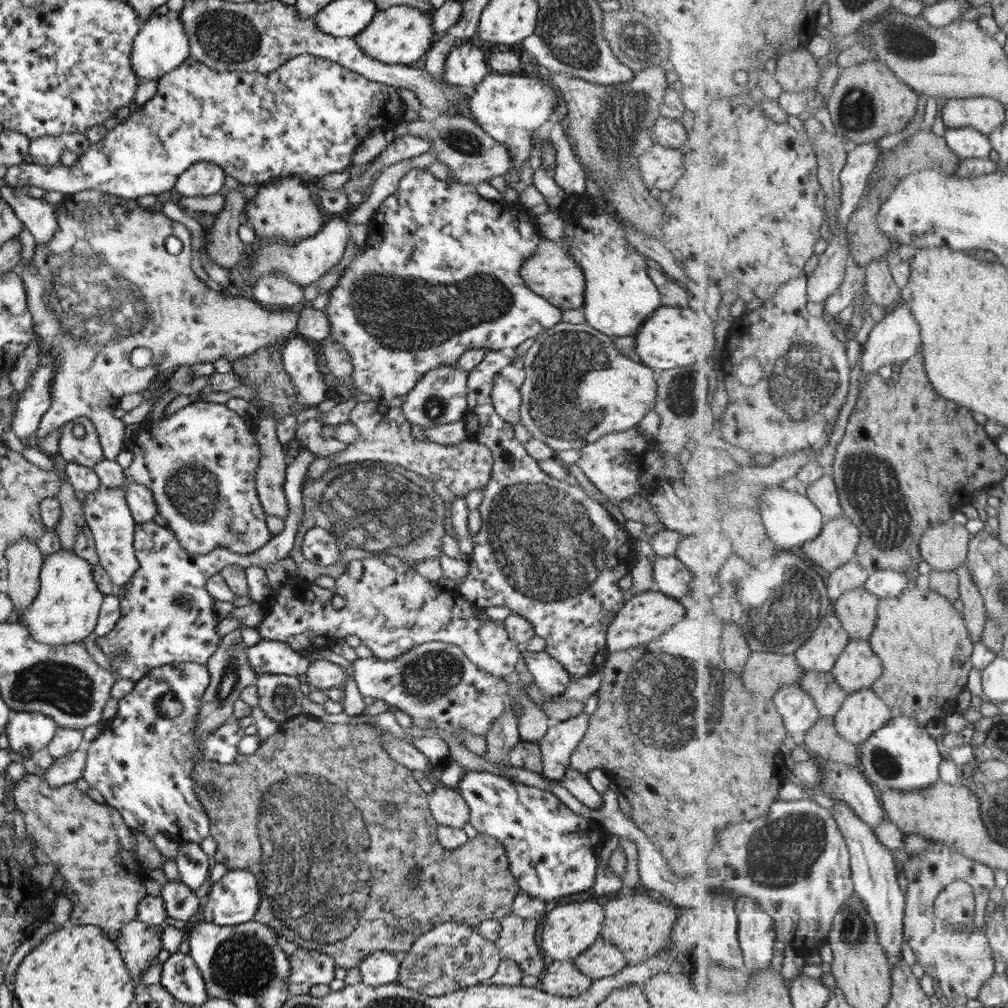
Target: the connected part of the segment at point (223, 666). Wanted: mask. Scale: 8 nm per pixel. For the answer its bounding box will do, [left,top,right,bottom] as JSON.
[194,628,256,747]

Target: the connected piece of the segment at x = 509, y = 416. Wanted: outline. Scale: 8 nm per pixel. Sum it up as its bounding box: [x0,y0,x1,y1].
[490,373,520,426]

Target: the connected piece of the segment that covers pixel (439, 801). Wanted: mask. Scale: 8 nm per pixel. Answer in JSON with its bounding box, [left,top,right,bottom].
[428,788,468,829]

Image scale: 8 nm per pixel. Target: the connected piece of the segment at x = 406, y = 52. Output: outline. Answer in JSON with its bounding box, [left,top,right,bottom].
[355,5,435,65]

